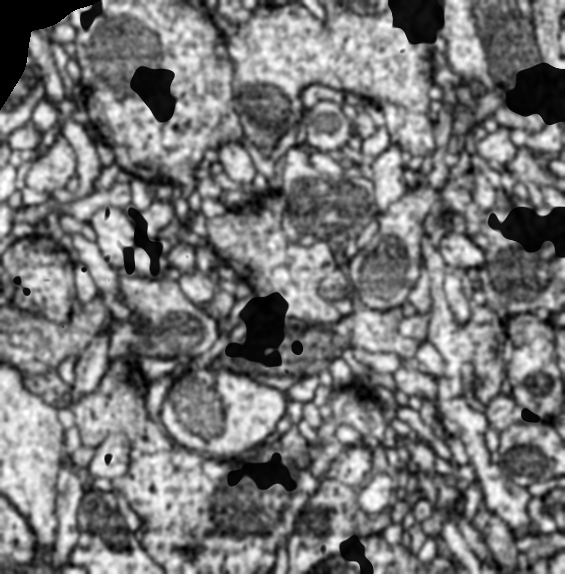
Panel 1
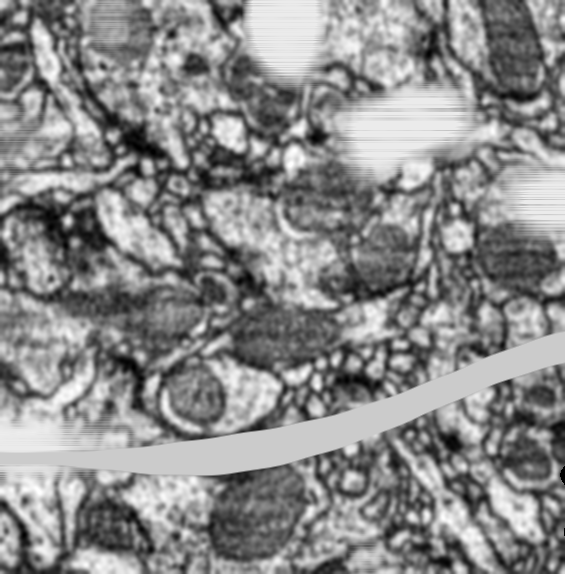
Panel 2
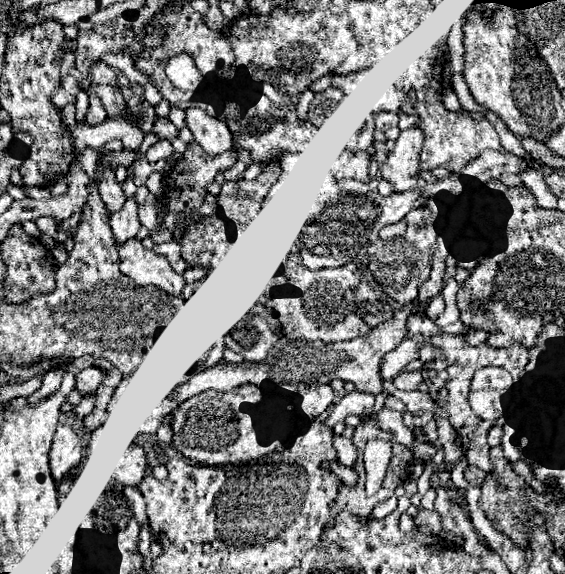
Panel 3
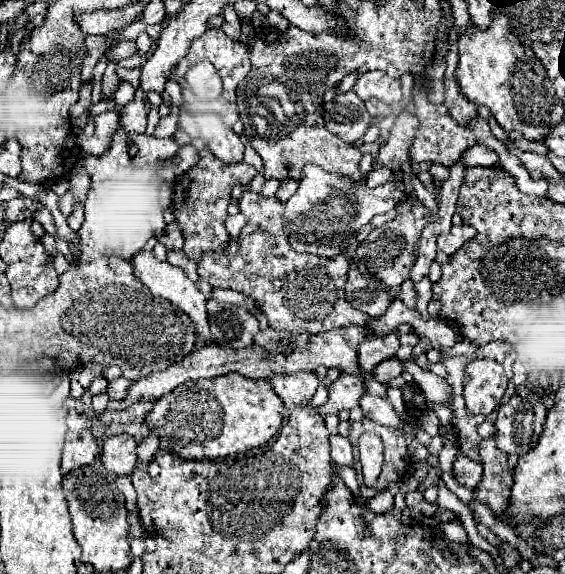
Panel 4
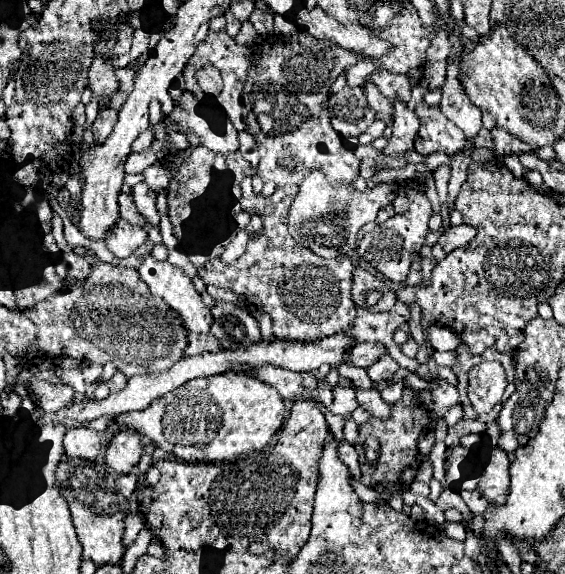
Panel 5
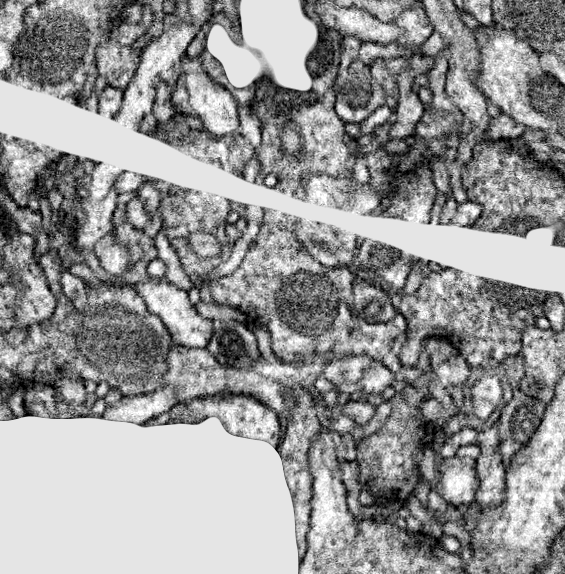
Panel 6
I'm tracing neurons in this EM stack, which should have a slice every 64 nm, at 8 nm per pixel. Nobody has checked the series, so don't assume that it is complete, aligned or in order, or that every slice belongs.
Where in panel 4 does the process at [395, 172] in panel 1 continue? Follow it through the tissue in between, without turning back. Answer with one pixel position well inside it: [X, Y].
[397, 151]

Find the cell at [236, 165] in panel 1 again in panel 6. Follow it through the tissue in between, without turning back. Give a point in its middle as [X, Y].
[195, 93]

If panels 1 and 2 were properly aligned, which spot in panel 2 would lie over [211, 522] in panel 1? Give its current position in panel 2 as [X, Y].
[214, 541]

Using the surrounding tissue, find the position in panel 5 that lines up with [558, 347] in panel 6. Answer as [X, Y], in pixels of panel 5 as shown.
[560, 337]

